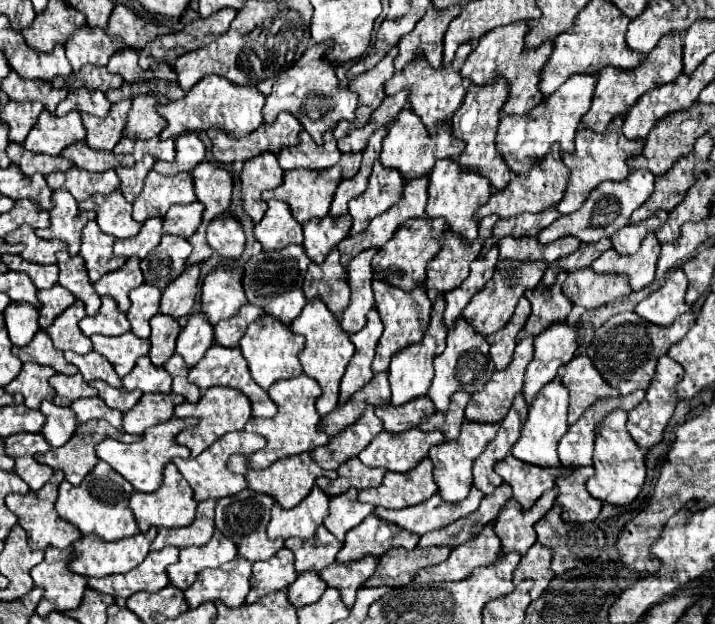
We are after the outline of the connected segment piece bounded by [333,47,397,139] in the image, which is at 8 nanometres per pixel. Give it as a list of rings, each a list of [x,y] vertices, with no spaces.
[[[391,47],[385,57],[369,71],[363,75],[357,75],[349,81],[349,89],[359,95],[359,103],[355,109],[355,119],[353,121],[339,121],[333,135],[335,139],[341,139],[351,127],[363,127],[369,119],[371,113],[381,105],[385,97],[385,81],[389,81],[395,75],[393,59],[397,55],[397,47]]]

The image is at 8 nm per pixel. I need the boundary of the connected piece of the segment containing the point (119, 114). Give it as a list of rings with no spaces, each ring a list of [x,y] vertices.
[[[123,99],[123,101],[115,103],[109,109],[107,117],[103,117],[103,119],[89,115],[89,113],[81,113],[83,125],[87,127],[85,141],[89,143],[89,147],[111,151],[115,147],[115,143],[123,137],[129,107],[131,107],[131,99]]]

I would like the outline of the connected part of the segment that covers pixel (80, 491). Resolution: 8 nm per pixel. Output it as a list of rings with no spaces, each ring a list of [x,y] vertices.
[[[99,461],[95,469],[83,479],[81,485],[71,485],[69,481],[63,481],[59,485],[59,497],[55,501],[57,513],[79,527],[81,535],[99,535],[105,541],[117,541],[123,537],[131,537],[139,531],[135,517],[129,509],[129,497],[133,493],[133,485],[125,481],[117,471],[111,469],[111,465]]]

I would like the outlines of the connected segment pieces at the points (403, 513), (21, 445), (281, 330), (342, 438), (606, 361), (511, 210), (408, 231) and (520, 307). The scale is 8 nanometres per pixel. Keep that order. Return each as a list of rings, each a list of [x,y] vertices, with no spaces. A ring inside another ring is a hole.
[[[475,485],[471,487],[469,495],[461,501],[461,503],[447,503],[441,499],[439,491],[413,507],[405,507],[399,511],[389,511],[389,509],[375,509],[373,515],[381,515],[381,519],[389,519],[391,523],[413,531],[413,533],[427,533],[439,527],[447,527],[447,523],[453,523],[455,519],[463,517],[463,515],[471,515],[471,511],[475,511],[479,507],[479,501],[483,499],[483,491],[479,491]]]
[[[17,433],[5,439],[7,453],[15,459],[15,473],[29,483],[29,487],[41,489],[53,475],[49,465],[35,461],[35,453],[45,453],[51,449],[47,439],[41,433]]]
[[[267,313],[249,325],[239,347],[243,351],[243,357],[249,363],[251,377],[263,389],[269,389],[279,379],[291,379],[295,375],[301,375],[301,371],[303,371],[301,363],[299,363],[299,353],[305,347],[305,339],[301,335],[293,333],[291,327],[281,323],[279,319],[271,319],[271,315],[267,315]]]
[[[367,405],[365,413],[353,425],[345,427],[339,435],[331,437],[331,441],[327,445],[315,449],[313,459],[323,469],[337,469],[345,461],[357,457],[371,443],[371,439],[379,431],[383,431],[383,423],[379,423],[379,419],[373,411],[375,411],[375,407]]]
[[[693,311],[679,315],[669,327],[659,327],[655,323],[647,323],[647,319],[641,319],[635,313],[619,313],[613,315],[609,321],[605,321],[599,329],[595,329],[595,337],[587,349],[587,355],[593,359],[599,373],[617,387],[623,395],[635,391],[635,389],[647,389],[657,359],[667,353],[667,349],[683,339],[683,335],[689,331],[689,323],[693,321]]]
[[[555,143],[549,149],[549,153],[529,169],[527,175],[515,175],[513,173],[511,181],[509,181],[509,185],[505,189],[491,193],[489,201],[475,211],[475,217],[483,219],[483,217],[487,217],[491,213],[497,213],[501,219],[507,219],[507,217],[513,217],[513,215],[539,213],[539,211],[543,211],[547,207],[555,207],[559,203],[559,199],[563,199],[563,191],[567,187],[567,179],[569,179],[569,169],[561,161],[561,149]]]
[[[417,217],[417,219],[407,219],[405,223],[399,225],[399,229],[395,231],[395,235],[379,249],[379,253],[373,259],[373,267],[381,267],[383,273],[387,275],[389,283],[395,283],[397,287],[403,287],[405,291],[411,291],[413,287],[417,287],[421,281],[425,281],[425,267],[427,263],[439,253],[441,247],[441,235],[447,227],[447,221],[443,217]],[[389,269],[399,269],[403,273],[403,277],[397,275],[389,275]]]
[[[523,297],[523,299],[519,299],[515,313],[509,319],[509,323],[503,329],[487,335],[487,341],[491,345],[491,359],[493,359],[493,363],[499,371],[503,367],[507,367],[507,363],[511,363],[511,355],[513,355],[513,349],[515,349],[515,343],[517,343],[517,335],[523,329],[523,323],[527,321],[529,313],[531,313],[531,303]]]

